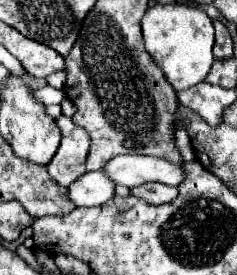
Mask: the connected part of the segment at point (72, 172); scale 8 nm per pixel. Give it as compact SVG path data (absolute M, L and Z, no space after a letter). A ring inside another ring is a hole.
M60 115L56 123L62 131L62 145L56 151L54 159L46 165L46 169L54 181L68 187L86 171L86 155L90 149L90 139L88 133L82 127L76 127L76 123L66 115Z

